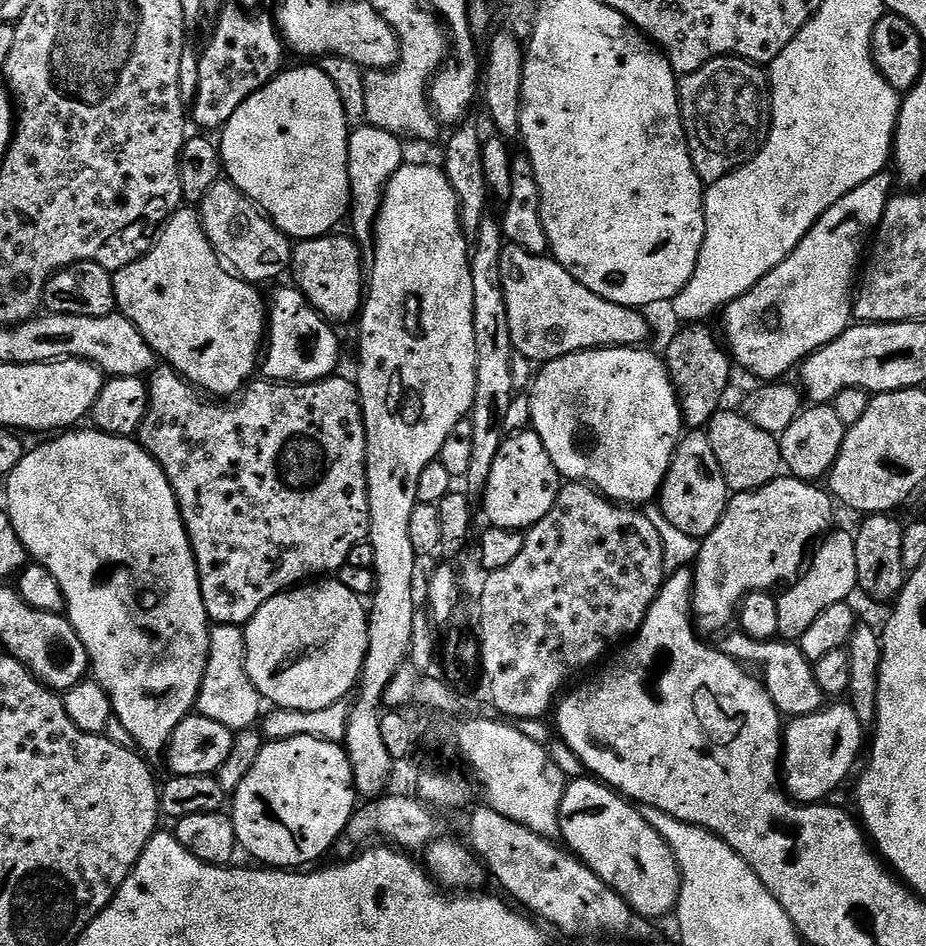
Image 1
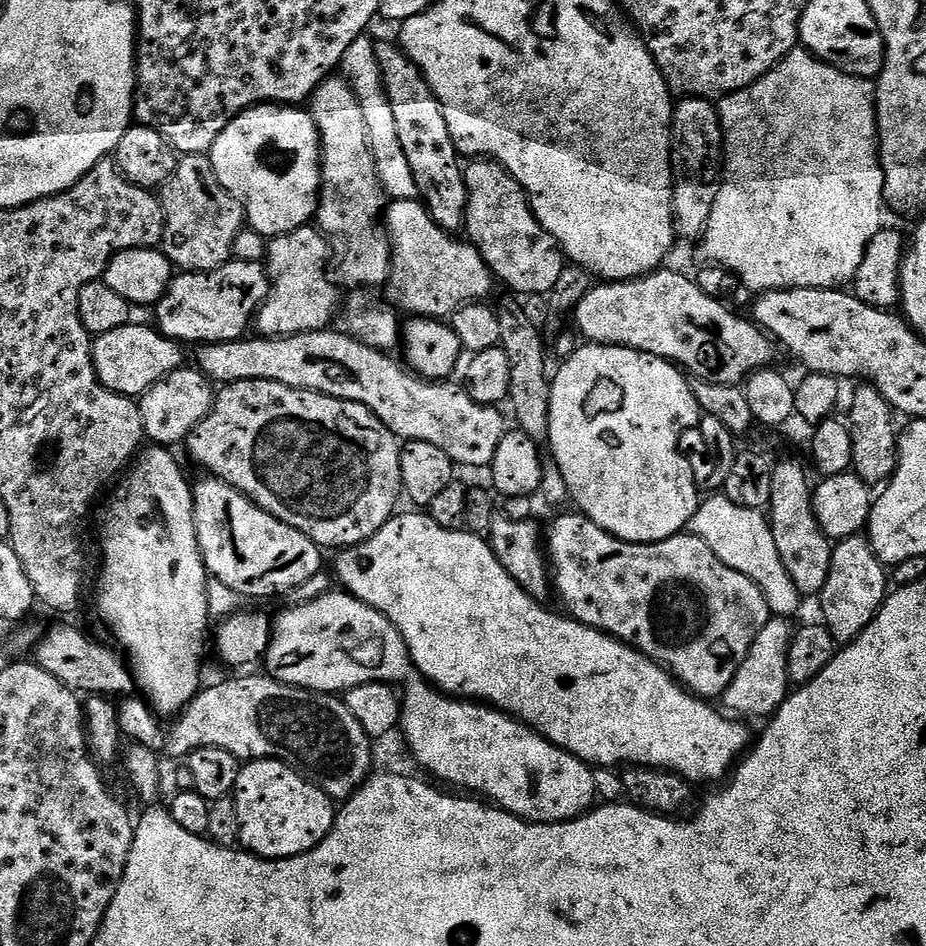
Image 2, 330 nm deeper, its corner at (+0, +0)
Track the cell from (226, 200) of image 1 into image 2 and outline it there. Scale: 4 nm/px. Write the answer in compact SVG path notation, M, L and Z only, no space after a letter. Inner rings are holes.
M207 155L184 156L158 195L164 208L162 251L177 269L209 272L233 259L235 239L246 226L244 206L218 182Z

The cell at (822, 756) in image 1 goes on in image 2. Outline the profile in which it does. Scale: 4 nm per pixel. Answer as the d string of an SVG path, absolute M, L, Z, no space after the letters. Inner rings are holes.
M857 534L839 541L832 551L830 578L818 597L822 622L831 632L837 645L847 646L864 632L866 626L880 612L888 597L888 572L865 535Z

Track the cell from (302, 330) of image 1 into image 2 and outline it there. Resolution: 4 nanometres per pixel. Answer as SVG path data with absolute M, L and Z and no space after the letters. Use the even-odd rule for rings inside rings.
M233 258L221 268L209 272L184 272L173 279L172 285L164 292L164 297L155 305L154 324L164 336L170 337L171 340L179 340L185 345L199 346L239 340L247 333L244 331L248 327L250 329L253 327L254 317L267 300L269 291L270 277L263 263L255 264Z

